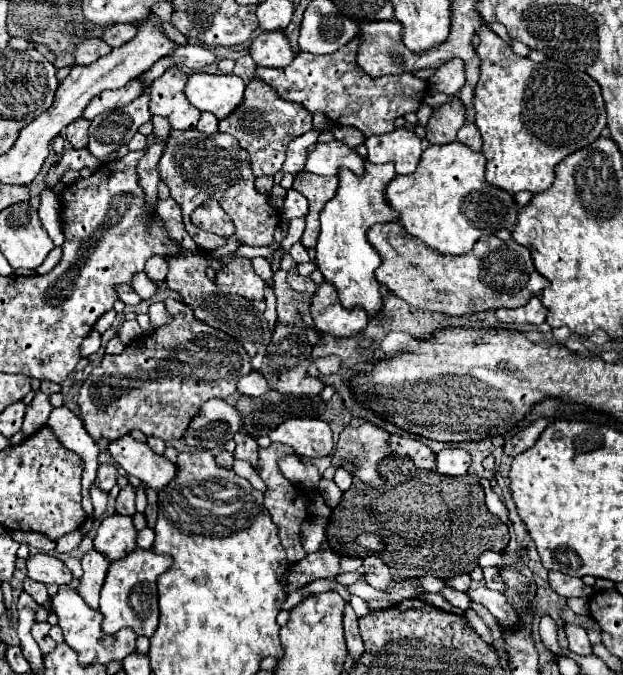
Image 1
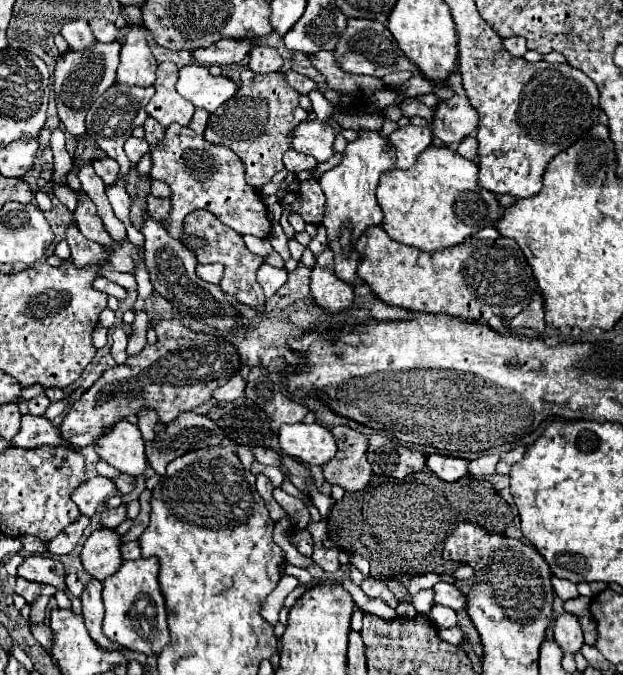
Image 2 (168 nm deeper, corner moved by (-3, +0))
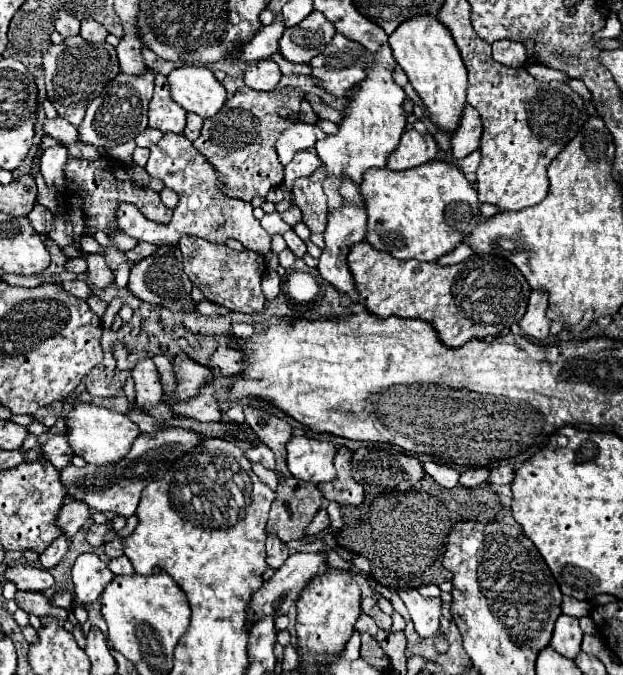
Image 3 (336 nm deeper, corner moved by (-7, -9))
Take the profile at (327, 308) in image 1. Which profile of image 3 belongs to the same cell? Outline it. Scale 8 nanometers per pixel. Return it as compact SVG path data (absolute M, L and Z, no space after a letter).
M343 177L343 185L339 189L339 193L343 195L345 199L345 205L333 213L329 213L329 223L327 223L327 229L325 229L325 249L321 251L321 257L319 257L319 273L321 277L331 283L339 293L345 293L345 289L355 289L355 281L353 281L353 275L349 271L349 265L347 265L347 253L351 251L351 247L359 241L365 239L365 233L367 233L367 213L359 201L359 191L355 189L353 181Z

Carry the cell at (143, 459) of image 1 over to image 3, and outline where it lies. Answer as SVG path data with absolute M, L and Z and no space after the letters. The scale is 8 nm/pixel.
M77 405L67 415L67 437L71 441L71 447L75 449L75 455L81 455L91 465L115 465L119 463L129 451L133 441L139 435L139 427L121 413L115 413L105 407L95 405Z

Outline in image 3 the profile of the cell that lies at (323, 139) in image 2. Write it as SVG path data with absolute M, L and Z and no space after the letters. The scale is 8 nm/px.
M307 123L293 125L291 129L283 131L275 143L277 153L279 153L279 161L283 165L291 163L295 153L299 153L303 149L313 149L315 141L319 141L323 137L327 137L327 135L323 133L323 129L319 129L319 125L307 125Z

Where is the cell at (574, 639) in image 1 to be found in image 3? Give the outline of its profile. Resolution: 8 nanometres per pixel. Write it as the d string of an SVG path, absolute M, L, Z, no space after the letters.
M561 615L555 623L551 647L563 657L575 659L581 653L581 637L583 637L583 631L579 627L579 619Z

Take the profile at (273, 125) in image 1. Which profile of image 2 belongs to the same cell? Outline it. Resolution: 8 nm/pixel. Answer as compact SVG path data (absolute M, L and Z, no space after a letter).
M251 70L241 72L241 86L235 96L223 102L213 114L209 114L203 138L209 144L231 148L245 166L245 182L253 188L271 180L271 176L283 170L283 154L291 144L291 128L309 118L309 112L299 106L299 94L289 88L285 74L275 72L271 76L259 76Z

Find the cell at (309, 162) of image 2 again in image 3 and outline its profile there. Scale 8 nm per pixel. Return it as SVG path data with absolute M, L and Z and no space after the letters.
M303 151L303 153L297 153L295 159L285 167L285 181L283 183L291 193L291 205L293 205L293 183L295 183L295 179L315 173L319 169L319 165L321 165L321 161L315 155L315 151Z

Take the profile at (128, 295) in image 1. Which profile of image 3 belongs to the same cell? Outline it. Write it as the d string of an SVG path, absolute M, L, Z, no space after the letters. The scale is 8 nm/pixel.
M75 279L75 281L65 281L65 283L61 283L71 295L75 295L75 297L79 297L79 299L89 299L91 295L93 295L93 291L87 287L87 283L85 281L79 281L79 279Z

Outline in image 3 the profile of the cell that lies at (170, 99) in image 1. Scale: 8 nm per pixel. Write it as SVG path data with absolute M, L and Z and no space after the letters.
M157 73L155 75L155 95L149 103L149 127L155 127L163 133L167 131L183 133L185 117L187 117L187 111L179 107L171 97L167 77Z

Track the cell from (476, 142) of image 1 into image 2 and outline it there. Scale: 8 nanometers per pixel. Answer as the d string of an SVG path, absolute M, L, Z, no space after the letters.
M467 136L459 146L457 146L457 152L467 158L467 160L473 160L477 162L477 140L475 136Z

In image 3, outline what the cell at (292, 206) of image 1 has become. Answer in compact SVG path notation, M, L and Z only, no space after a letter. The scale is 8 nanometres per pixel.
M289 229L289 231L283 235L283 239L287 241L287 247L289 247L297 257L303 257L303 255L307 253L305 241L295 233L295 229Z

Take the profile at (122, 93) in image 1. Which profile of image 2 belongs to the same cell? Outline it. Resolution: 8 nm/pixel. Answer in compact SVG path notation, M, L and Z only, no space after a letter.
M121 6L121 14L127 20L127 32L121 40L121 64L117 68L117 82L151 86L155 82L157 60L145 42L141 8Z

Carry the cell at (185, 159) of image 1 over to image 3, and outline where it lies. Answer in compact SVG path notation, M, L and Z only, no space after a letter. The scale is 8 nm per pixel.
M165 133L165 137L151 147L151 157L145 165L147 173L155 179L161 179L165 187L173 189L179 195L179 203L173 211L173 219L169 225L162 225L146 219L131 203L121 203L117 207L117 225L121 231L131 235L137 241L149 241L153 245L177 245L183 235L197 235L213 243L225 243L227 239L241 241L247 249L257 251L261 255L269 253L271 235L261 227L259 219L253 215L253 205L247 201L239 201L235 197L227 197L221 191L219 173L215 173L213 165L193 147L193 143L177 133Z

